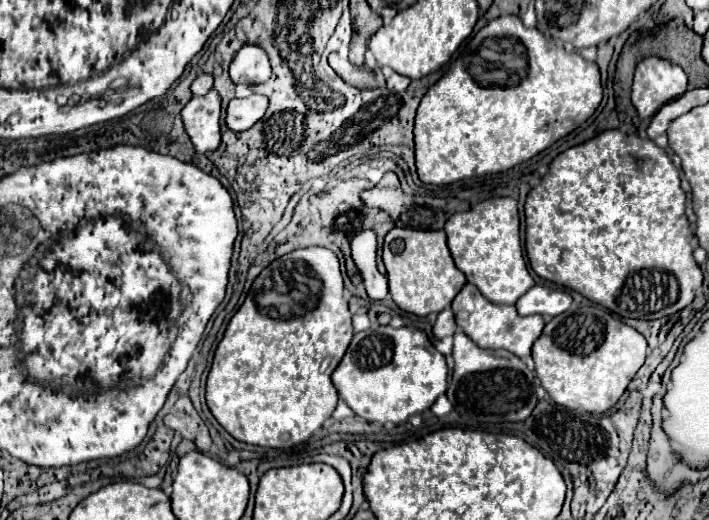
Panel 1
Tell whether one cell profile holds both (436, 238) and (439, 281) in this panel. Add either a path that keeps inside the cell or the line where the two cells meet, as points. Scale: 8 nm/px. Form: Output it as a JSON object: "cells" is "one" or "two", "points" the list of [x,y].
{"cells":"one","points":[[433,277]]}

